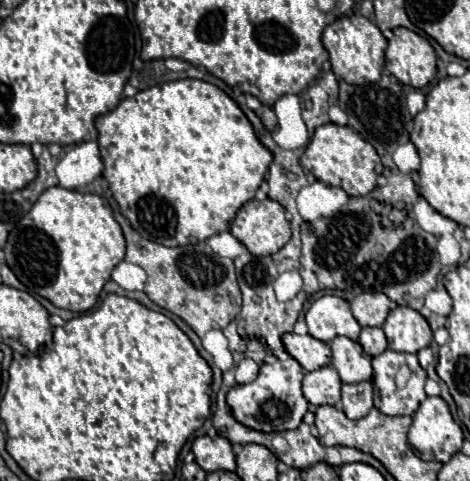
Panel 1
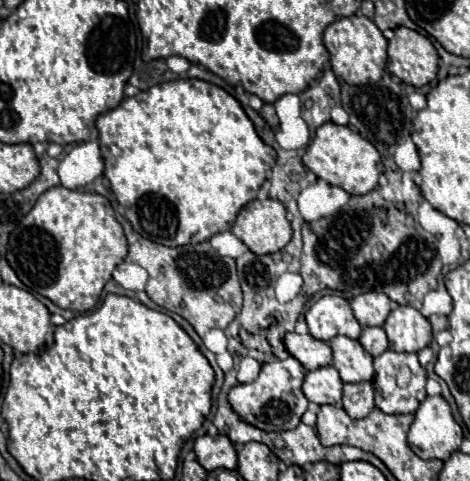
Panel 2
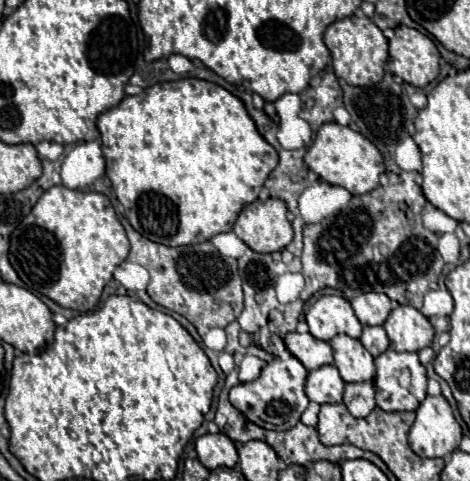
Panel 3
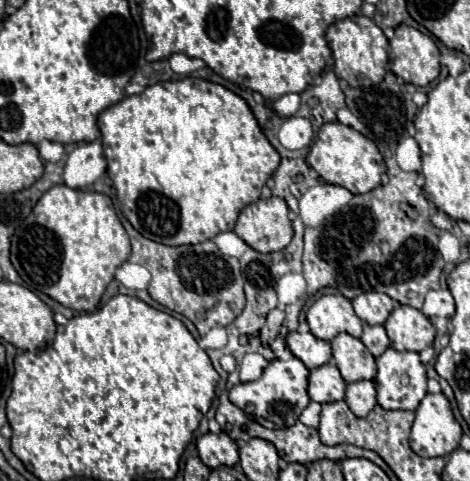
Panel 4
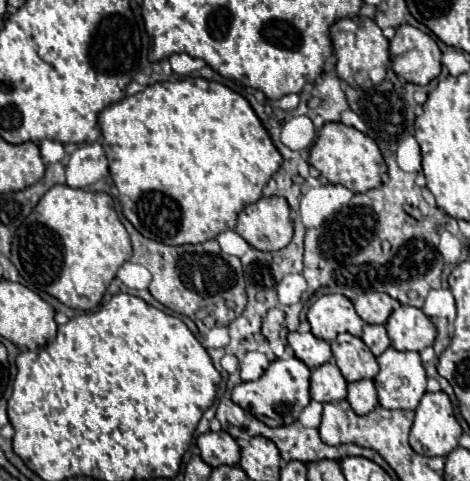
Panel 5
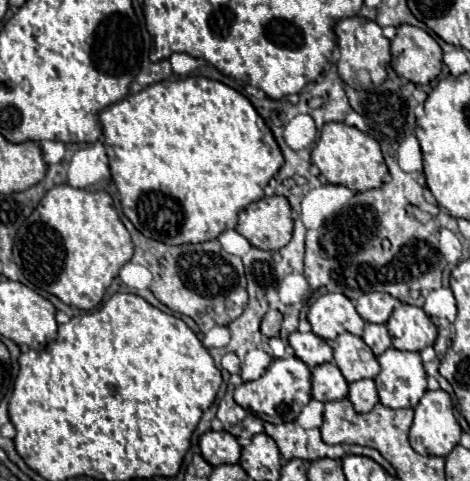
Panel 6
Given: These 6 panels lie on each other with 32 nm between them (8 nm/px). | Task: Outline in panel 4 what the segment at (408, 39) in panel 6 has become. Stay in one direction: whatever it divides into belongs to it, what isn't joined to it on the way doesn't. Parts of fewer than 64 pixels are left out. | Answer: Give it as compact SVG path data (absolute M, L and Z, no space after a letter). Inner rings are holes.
M402 24L390 40L390 70L414 86L426 86L440 74L440 50L428 34Z

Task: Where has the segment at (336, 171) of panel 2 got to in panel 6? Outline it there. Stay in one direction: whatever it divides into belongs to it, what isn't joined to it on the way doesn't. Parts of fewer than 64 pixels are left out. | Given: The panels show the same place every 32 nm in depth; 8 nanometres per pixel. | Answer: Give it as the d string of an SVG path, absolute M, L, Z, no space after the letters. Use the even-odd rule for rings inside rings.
M344 122L324 124L320 140L316 142L316 146L312 150L312 162L320 168L322 176L328 182L342 184L342 186L350 188L352 192L366 192L372 188L380 188L384 174L388 172L380 144L374 138L370 138L368 134L360 132L354 126L348 126Z

